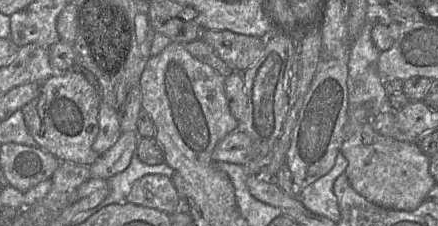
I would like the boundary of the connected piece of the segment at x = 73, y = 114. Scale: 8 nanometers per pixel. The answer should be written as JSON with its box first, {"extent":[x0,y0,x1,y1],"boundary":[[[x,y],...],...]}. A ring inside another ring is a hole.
{"extent":[21,70,100,165],"boundary":[[[73,70],[55,73],[40,86],[38,95],[21,110],[30,135],[38,148],[46,150],[60,162],[92,165],[100,155],[92,149],[99,132],[99,91],[80,73]]]}

